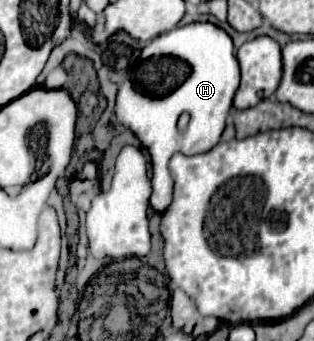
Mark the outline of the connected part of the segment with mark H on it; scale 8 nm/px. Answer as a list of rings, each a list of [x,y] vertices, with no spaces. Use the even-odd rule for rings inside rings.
[[[193,22],[193,24],[181,26],[181,28],[173,28],[171,32],[165,32],[163,36],[155,38],[149,46],[143,48],[139,72],[133,72],[133,76],[125,80],[121,90],[127,90],[127,92],[117,96],[115,118],[117,118],[119,124],[123,124],[131,132],[135,132],[139,136],[139,140],[143,142],[143,146],[151,154],[151,162],[153,162],[151,208],[157,214],[167,212],[167,208],[171,206],[171,196],[173,196],[173,184],[175,182],[173,182],[173,178],[169,174],[169,168],[167,168],[169,158],[175,152],[181,152],[185,156],[203,154],[203,152],[209,152],[219,142],[219,138],[223,134],[223,128],[225,128],[225,118],[231,110],[233,94],[237,92],[237,88],[239,88],[239,62],[235,58],[233,42],[227,36],[227,32],[223,32],[221,28],[217,28],[209,22]],[[145,78],[165,78],[165,80],[161,80],[159,86],[147,86]],[[181,112],[191,114],[191,122],[189,122],[185,134],[177,132],[177,118],[179,118]]]

